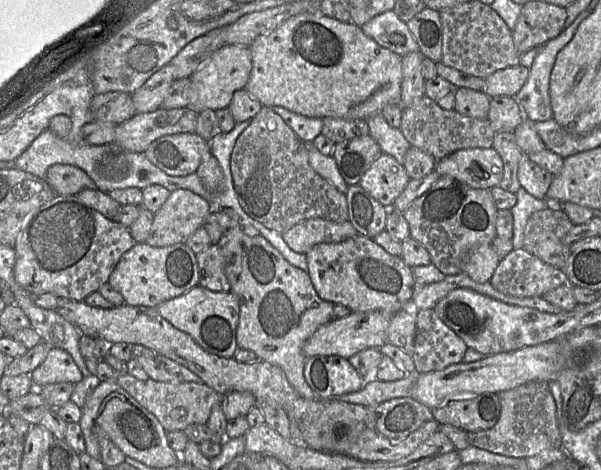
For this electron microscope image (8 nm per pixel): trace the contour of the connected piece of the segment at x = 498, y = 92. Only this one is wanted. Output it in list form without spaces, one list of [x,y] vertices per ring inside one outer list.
[[[521,64],[506,67],[485,78],[485,93],[490,97],[515,96],[529,77],[529,68]]]

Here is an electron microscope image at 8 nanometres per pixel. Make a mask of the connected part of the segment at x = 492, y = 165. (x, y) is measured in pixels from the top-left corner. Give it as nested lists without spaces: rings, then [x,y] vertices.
[[[467,148],[438,160],[435,165],[441,176],[450,176],[472,188],[491,189],[503,178],[503,161],[493,148]]]

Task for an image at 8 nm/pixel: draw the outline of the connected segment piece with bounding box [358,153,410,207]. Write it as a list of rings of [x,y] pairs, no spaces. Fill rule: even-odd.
[[[382,153],[365,172],[358,185],[387,207],[393,204],[409,181],[404,165],[391,155]]]

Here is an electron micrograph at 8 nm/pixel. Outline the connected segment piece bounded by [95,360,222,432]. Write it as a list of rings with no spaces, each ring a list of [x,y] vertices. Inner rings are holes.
[[[104,360],[98,361],[95,376],[100,381],[112,382],[123,388],[158,419],[166,432],[183,431],[191,424],[205,424],[213,407],[221,405],[222,396],[203,383],[161,382],[152,378],[139,380],[128,373],[118,372]]]

